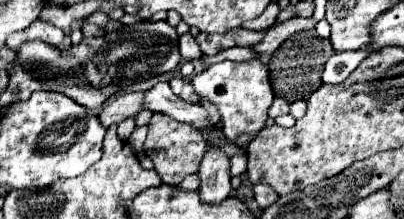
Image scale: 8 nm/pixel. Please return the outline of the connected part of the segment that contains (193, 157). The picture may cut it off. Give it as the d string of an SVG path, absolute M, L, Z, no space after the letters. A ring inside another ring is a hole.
M154 113L148 129L150 131L144 141L144 149L146 149L146 155L152 159L156 173L166 185L178 185L186 175L198 171L202 155L206 153L206 143L200 131L196 131L194 127L188 127L188 123L180 123L162 113Z

